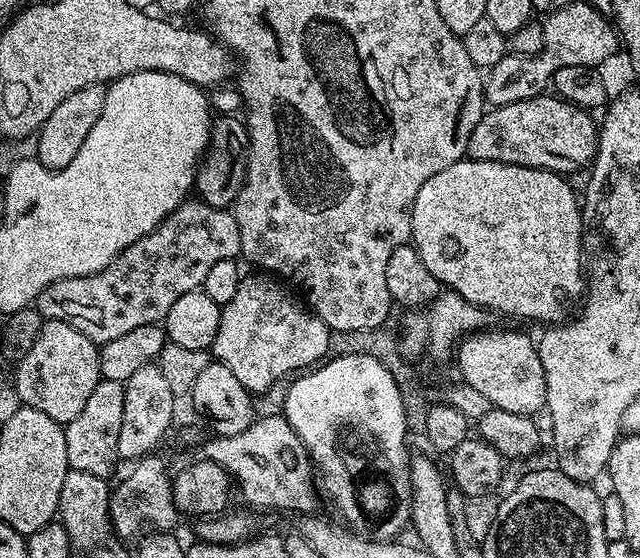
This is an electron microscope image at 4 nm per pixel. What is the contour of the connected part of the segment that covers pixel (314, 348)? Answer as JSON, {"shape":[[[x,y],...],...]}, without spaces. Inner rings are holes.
{"shape":[[[242,276],[231,303],[221,306],[219,331],[211,346],[212,356],[231,367],[235,379],[253,395],[267,392],[277,379],[286,379],[289,373],[316,366],[329,353],[331,332],[288,288],[268,276],[257,276],[261,277]]]}

